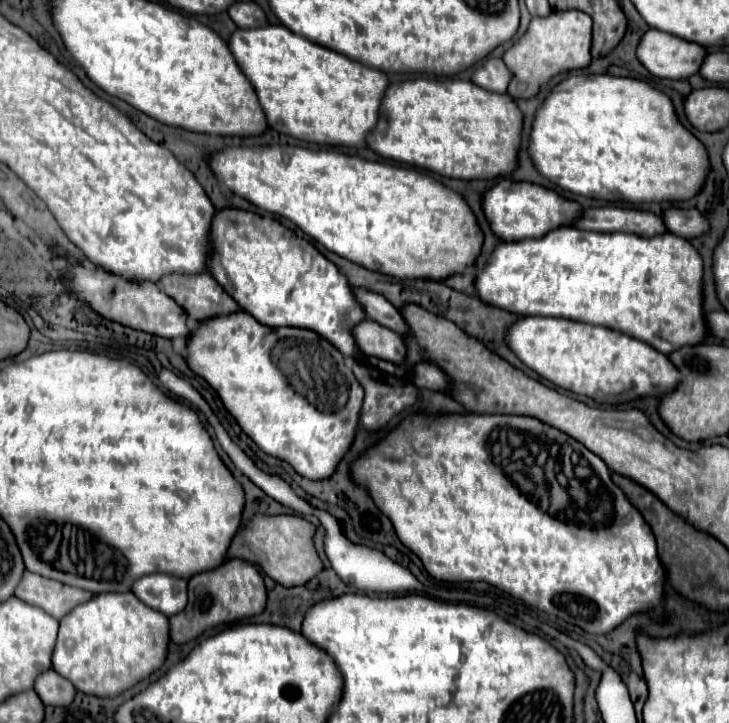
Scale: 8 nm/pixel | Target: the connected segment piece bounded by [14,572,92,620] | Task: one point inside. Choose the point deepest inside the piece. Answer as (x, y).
(53, 597)

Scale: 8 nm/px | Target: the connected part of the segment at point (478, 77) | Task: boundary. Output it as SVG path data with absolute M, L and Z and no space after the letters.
M488 58L472 72L470 80L488 92L504 94L510 82L510 72L500 58Z

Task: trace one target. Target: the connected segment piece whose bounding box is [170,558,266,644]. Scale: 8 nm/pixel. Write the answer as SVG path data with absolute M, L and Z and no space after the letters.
M232 558L210 572L200 572L190 578L190 602L178 614L170 616L170 640L176 644L184 644L194 640L204 630L218 624L232 624L242 618L250 618L260 614L266 604L266 588L260 572L254 564L246 560Z

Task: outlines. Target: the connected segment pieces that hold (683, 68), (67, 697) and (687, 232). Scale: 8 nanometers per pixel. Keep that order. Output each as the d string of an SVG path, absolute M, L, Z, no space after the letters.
M652 28L640 38L636 48L638 62L650 74L672 80L684 80L696 74L704 56L706 50L702 46Z
M52 668L36 676L34 690L40 696L40 700L48 706L66 706L72 702L74 694L76 694L76 688L72 686L72 682L62 678Z
M668 208L662 214L664 226L668 232L678 234L682 238L694 238L700 236L708 230L708 222L706 218L696 210L696 208Z

